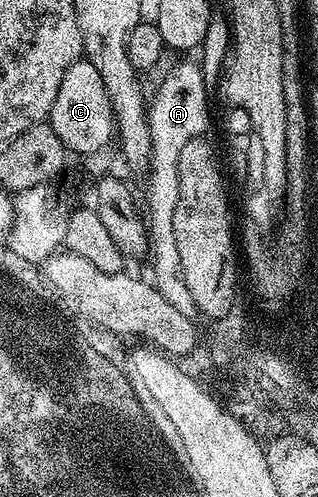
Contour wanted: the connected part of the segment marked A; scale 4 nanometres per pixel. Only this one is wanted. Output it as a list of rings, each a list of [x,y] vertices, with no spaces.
[[[180,63],[168,71],[160,83],[156,96],[151,96],[147,108],[150,125],[152,157],[152,192],[148,195],[146,225],[150,238],[152,275],[154,286],[182,317],[195,320],[198,312],[195,301],[186,289],[186,277],[182,277],[182,257],[178,257],[178,241],[174,241],[174,209],[178,209],[178,157],[188,142],[207,136],[208,132],[208,83],[204,71],[196,63]]]

